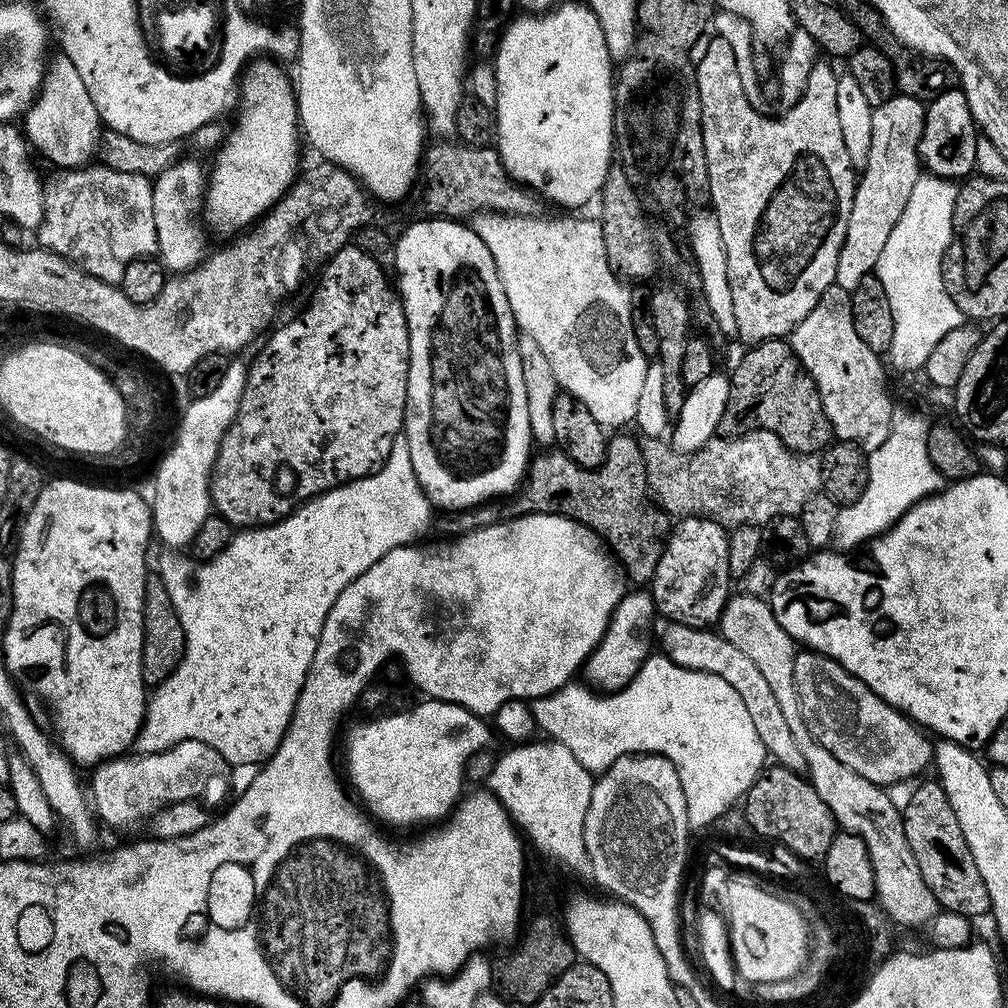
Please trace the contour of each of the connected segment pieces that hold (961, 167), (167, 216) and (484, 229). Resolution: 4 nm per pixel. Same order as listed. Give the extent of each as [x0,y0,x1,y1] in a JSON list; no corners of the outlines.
[[920,86,977,182],[152,160,206,274],[470,212,650,430]]

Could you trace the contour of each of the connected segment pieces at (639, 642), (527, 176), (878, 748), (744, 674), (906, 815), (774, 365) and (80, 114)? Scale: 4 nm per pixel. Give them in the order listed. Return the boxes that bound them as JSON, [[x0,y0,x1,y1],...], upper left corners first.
[[582,591,658,693],[494,2,614,210],[794,650,934,786],[661,621,805,771],[902,779,990,918],[717,338,833,453],[22,54,102,170]]

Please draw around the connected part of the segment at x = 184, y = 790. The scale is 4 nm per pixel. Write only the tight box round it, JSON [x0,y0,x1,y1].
[90,740,226,828]

